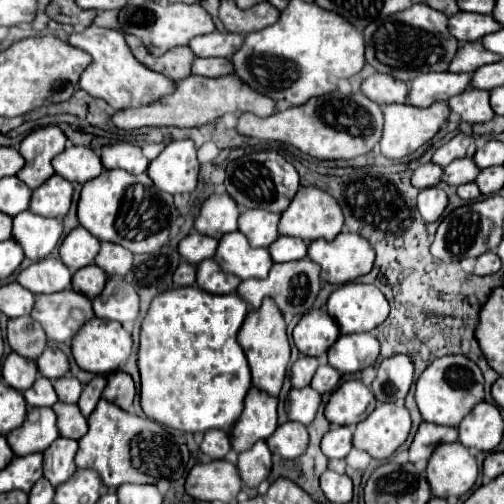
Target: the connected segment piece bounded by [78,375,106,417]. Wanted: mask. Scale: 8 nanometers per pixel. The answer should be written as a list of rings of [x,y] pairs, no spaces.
[[[96,375],[88,385],[84,385],[84,391],[82,391],[80,401],[78,401],[78,407],[80,407],[80,411],[82,411],[84,417],[90,417],[90,413],[94,411],[96,403],[102,397],[104,387],[106,387],[106,379],[102,375]]]

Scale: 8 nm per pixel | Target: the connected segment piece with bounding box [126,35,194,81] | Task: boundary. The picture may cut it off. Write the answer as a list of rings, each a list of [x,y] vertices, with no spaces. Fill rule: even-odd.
[[[126,35],[126,43],[132,49],[134,57],[142,65],[150,67],[152,71],[164,73],[166,77],[172,77],[174,81],[180,81],[180,79],[186,79],[192,75],[194,53],[190,47],[176,47],[176,49],[170,49],[168,53],[164,53],[162,57],[154,57],[138,37]]]

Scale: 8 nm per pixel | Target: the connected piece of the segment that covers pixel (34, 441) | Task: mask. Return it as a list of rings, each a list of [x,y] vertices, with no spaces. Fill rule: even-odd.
[[[28,407],[24,425],[6,435],[14,455],[30,455],[44,451],[56,437],[56,413],[48,407]]]

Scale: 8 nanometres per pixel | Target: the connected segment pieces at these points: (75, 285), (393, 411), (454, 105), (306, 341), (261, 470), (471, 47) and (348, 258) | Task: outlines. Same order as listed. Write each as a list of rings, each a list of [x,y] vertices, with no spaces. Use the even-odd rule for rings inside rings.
[[[96,265],[78,269],[72,275],[72,291],[82,293],[88,299],[96,299],[102,293],[104,285],[106,285],[106,273]]]
[[[380,403],[368,415],[368,419],[360,421],[354,429],[352,445],[370,453],[374,459],[388,459],[410,433],[410,413],[406,407],[398,407],[394,403]]]
[[[468,87],[464,93],[452,97],[448,101],[450,109],[462,117],[462,121],[474,125],[474,123],[486,123],[494,117],[494,111],[490,107],[490,93],[482,89]]]
[[[312,309],[294,327],[294,343],[300,353],[322,357],[328,347],[338,339],[340,331],[336,321],[324,309]]]
[[[258,441],[256,445],[252,445],[252,449],[238,453],[236,467],[240,471],[244,485],[258,487],[272,469],[272,455],[266,441]]]
[[[480,41],[464,43],[460,45],[456,57],[452,59],[450,71],[452,73],[474,73],[478,67],[496,63],[496,61],[500,61],[500,57],[496,53],[488,53],[488,49],[484,49]]]
[[[340,233],[334,241],[316,239],[308,245],[308,257],[320,265],[320,277],[332,285],[350,283],[374,265],[374,249],[358,233]]]

